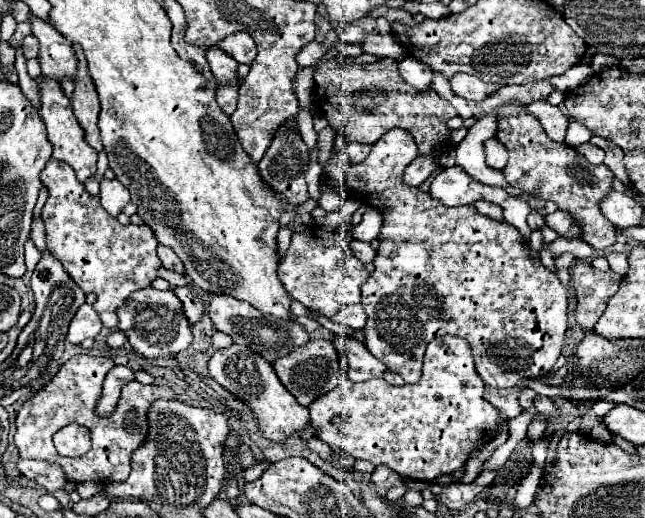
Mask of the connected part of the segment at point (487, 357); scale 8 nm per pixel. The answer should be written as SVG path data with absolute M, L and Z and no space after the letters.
M395 128L395 130L389 130L387 134L383 134L383 138L379 138L373 144L367 160L363 160L361 164L351 164L351 160L347 158L347 152L345 150L331 152L331 164L327 166L327 170L323 170L323 176L321 176L321 186L333 186L343 200L345 198L359 198L361 202L365 202L369 206L373 202L373 206L379 208L381 214L383 214L383 228L381 228L381 234L379 234L381 244L379 244L379 250L375 254L375 260L373 260L375 270L371 272L371 276L367 278L367 282L361 286L361 304L363 304L363 308L367 312L367 324L363 328L367 350L371 354L375 354L379 360L383 360L389 370L393 370L399 376L403 376L403 380L407 384L415 384L421 378L425 346L433 338L445 336L445 334L463 336L469 342L469 346L473 350L473 356L475 356L475 370L477 370L477 374L483 378L483 382L489 388L513 388L513 386L523 384L525 380L537 380L537 378L549 374L551 368L555 366L557 358L561 356L563 338L565 338L565 330L567 330L567 324L569 324L569 320L567 320L567 292L561 286L557 274L551 272L551 270L547 270L541 262L535 262L529 256L529 252L523 248L523 242L521 242L521 236L519 236L517 228L513 228L511 224L497 222L497 220L493 220L489 216L483 216L473 206L457 206L457 208L443 206L441 202L435 202L433 198L429 198L427 192L421 192L419 188L411 188L411 186L403 184L403 170L417 156L419 156L419 152L417 152L417 146L415 146L413 136L407 130Z

